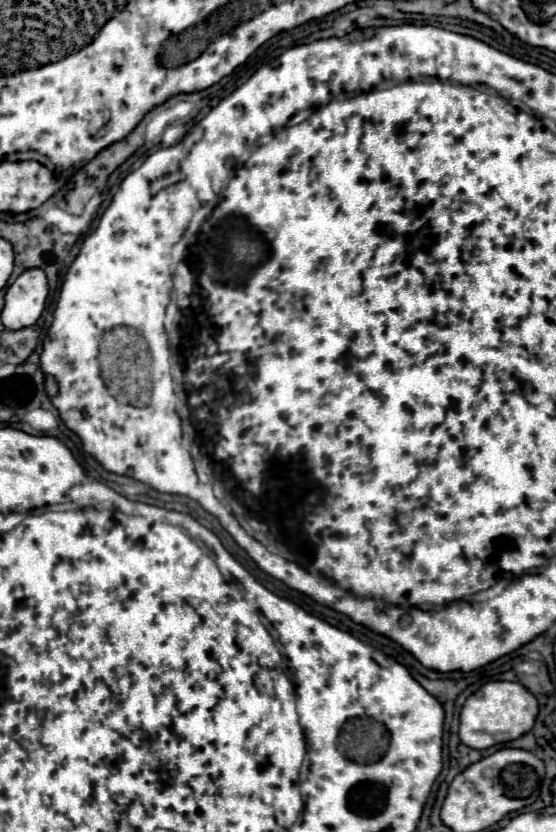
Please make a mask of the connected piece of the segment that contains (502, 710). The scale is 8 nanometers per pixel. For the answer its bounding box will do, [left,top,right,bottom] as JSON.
[459,681,539,749]

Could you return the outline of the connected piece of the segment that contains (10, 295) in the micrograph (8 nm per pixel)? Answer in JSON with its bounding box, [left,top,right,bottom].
[1,269,49,329]

